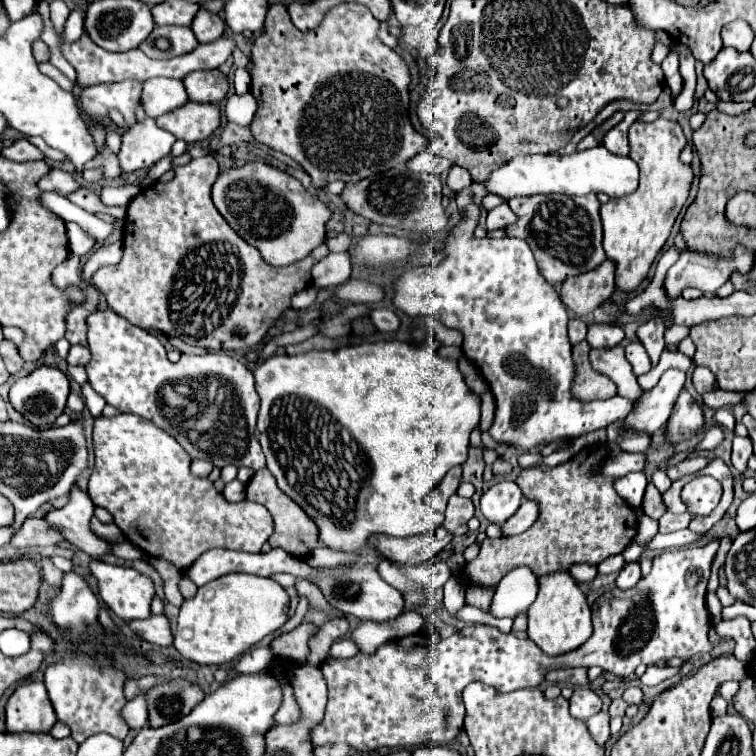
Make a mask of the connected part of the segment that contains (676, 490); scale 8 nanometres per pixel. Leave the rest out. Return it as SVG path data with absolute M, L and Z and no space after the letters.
M692 474L692 476L684 476L682 480L676 480L674 484L672 484L672 488L662 496L664 498L664 504L668 506L668 510L670 512L682 512L682 498L680 498L680 492L682 492L682 488L684 488L684 484L686 482L690 482L694 476L698 476L698 474Z

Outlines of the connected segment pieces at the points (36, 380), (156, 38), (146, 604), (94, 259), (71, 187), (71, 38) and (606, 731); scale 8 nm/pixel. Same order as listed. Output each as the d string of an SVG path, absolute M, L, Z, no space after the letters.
M40 366L26 378L16 380L16 384L10 388L10 404L32 424L32 428L38 428L44 424L54 424L54 420L64 412L68 392L70 384L64 372L52 366Z
M156 26L152 34L140 44L148 58L168 60L192 52L198 46L194 32L186 26Z
M100 560L90 562L90 572L98 580L98 592L104 604L122 620L150 616L154 584L134 568L114 566Z
M114 242L114 244L108 244L108 246L102 246L102 248L98 248L92 256L90 256L90 260L84 264L84 268L82 268L82 276L84 278L92 278L92 274L98 270L98 268L102 268L102 266L106 266L106 264L118 264L120 260L122 260L122 242Z
M54 168L48 176L44 176L40 180L40 188L46 192L58 192L62 196L68 196L68 194L76 192L80 188L80 184L76 182L76 178L72 174Z
M76 8L74 12L70 12L66 24L64 24L64 32L62 32L62 40L64 42L76 42L80 40L84 34L84 14L80 8Z
M600 712L596 716L592 716L588 722L586 722L592 738L604 746L608 740L610 740L610 716L606 712Z

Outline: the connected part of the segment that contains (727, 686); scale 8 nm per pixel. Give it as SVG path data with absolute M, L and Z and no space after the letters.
M728 680L728 682L722 682L720 686L718 686L718 690L716 690L716 696L722 696L724 700L732 700L732 696L736 694L736 690L738 690L738 682L734 682L734 680Z

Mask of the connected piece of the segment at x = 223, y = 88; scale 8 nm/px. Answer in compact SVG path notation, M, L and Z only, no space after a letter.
M200 70L184 78L190 102L220 102L228 94L228 78L220 70Z

